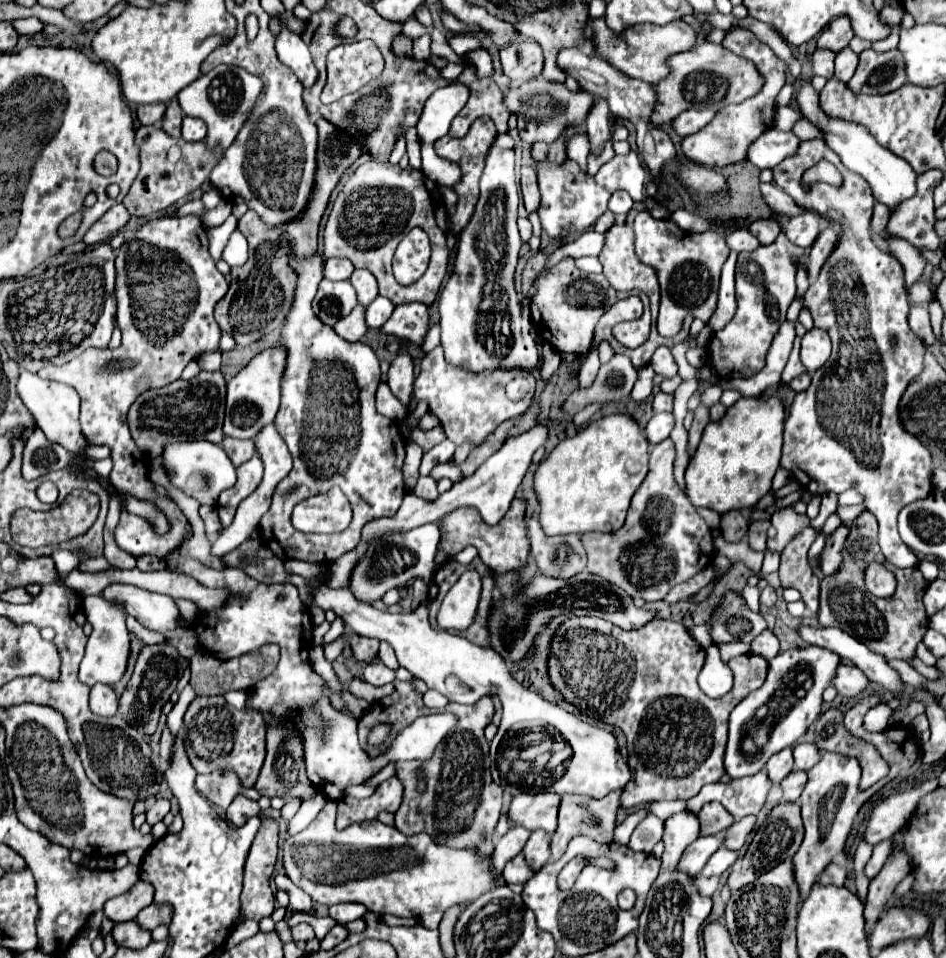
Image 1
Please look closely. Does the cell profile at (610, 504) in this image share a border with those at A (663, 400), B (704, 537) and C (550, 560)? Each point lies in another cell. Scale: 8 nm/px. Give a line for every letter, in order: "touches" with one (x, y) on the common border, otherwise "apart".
A: touches (662, 412)
B: touches (632, 495)
C: touches (553, 535)

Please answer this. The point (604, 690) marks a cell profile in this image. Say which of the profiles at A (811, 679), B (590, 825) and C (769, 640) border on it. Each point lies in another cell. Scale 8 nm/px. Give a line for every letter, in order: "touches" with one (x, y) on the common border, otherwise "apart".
A: touches (732, 711)
B: touches (619, 799)
C: touches (759, 655)

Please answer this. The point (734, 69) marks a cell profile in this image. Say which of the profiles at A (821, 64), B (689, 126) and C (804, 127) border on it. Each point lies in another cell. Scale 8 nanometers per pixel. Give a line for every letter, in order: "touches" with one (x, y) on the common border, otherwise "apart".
A: apart
B: touches (693, 108)
C: apart

